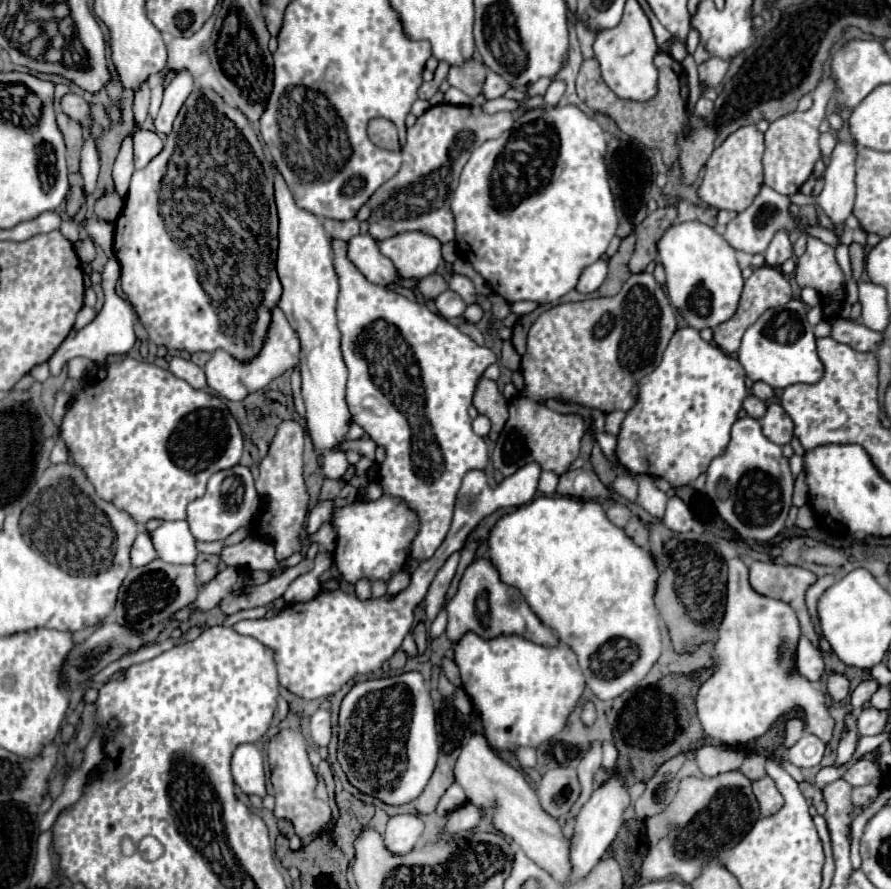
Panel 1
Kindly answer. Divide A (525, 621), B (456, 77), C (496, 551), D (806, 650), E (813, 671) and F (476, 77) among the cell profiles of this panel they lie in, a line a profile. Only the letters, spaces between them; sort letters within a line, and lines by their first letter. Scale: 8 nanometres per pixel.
A
B F
C
D E

